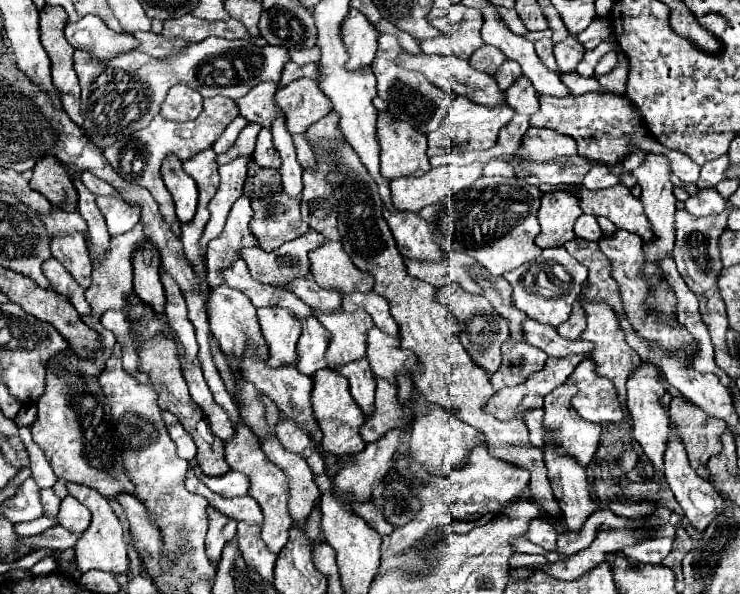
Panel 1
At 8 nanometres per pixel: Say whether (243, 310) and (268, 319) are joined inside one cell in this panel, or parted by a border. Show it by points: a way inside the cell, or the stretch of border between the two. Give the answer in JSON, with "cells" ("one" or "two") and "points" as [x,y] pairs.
{"cells":"two","points":[[257,308],[259,325],[269,350],[269,358],[267,360]]}

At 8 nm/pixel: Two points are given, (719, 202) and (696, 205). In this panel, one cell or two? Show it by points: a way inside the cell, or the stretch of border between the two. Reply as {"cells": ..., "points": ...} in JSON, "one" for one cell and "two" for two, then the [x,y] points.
{"cells":"one","points":[[706,207]]}

